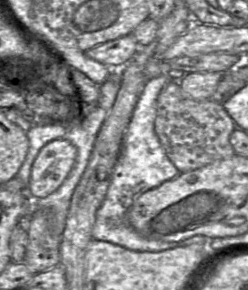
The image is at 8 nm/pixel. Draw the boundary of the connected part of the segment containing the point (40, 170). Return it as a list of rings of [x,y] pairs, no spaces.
[[[67,139],[48,142],[38,152],[27,186],[31,199],[45,198],[55,192],[70,173],[77,157],[77,148]]]

